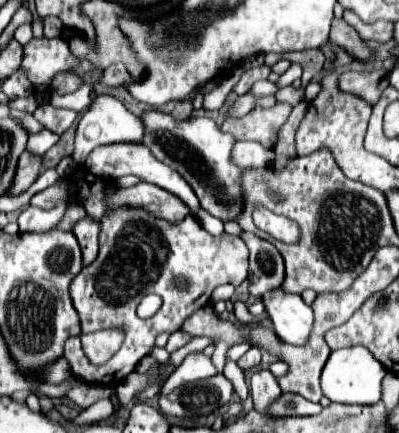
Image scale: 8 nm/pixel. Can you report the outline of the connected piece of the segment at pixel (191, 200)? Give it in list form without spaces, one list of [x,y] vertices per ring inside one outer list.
[[[110,144],[110,146],[100,146],[100,148],[94,148],[94,152],[86,158],[86,168],[98,176],[98,178],[104,178],[104,180],[118,180],[122,176],[138,176],[142,182],[150,182],[154,186],[160,186],[164,190],[168,190],[170,194],[178,196],[188,208],[190,208],[190,214],[192,216],[198,216],[198,210],[200,210],[200,204],[198,204],[198,198],[196,194],[192,192],[192,188],[186,184],[186,180],[174,172],[170,166],[162,164],[160,160],[156,160],[152,156],[152,152],[142,146],[142,144]]]

